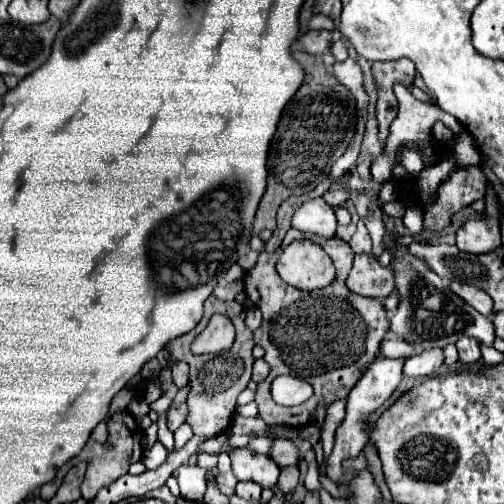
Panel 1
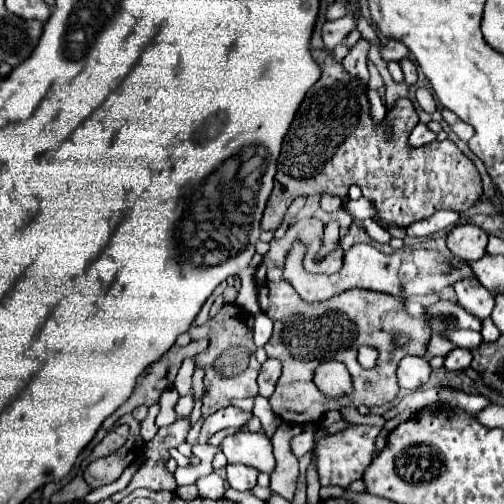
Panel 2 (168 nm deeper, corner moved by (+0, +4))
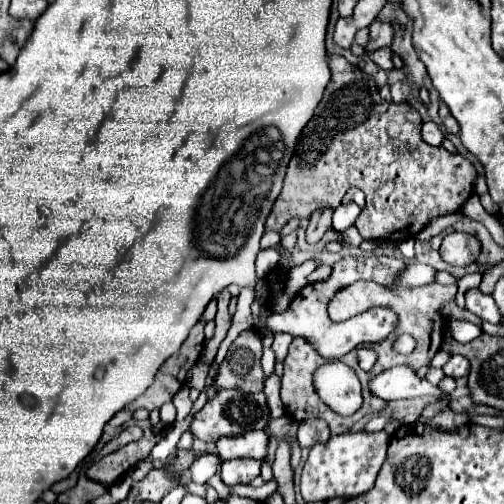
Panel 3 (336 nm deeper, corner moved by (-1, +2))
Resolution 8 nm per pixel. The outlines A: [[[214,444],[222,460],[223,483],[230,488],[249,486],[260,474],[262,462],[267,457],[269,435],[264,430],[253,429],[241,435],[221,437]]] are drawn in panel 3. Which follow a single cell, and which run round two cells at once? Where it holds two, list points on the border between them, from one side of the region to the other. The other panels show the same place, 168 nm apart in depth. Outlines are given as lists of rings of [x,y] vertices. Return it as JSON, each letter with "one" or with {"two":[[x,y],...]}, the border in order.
{"A":{"two":[[222,461],[248,458],[261,462]]}}

